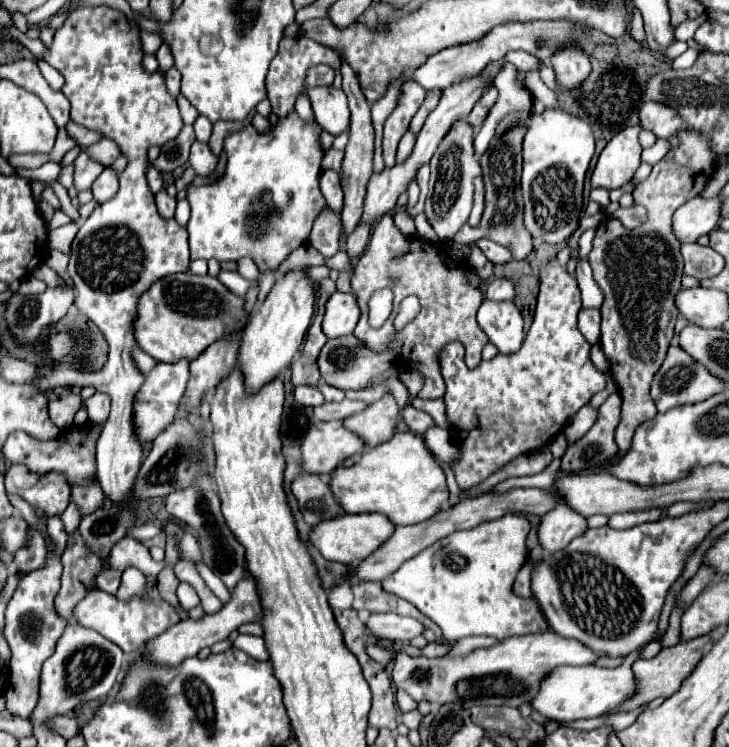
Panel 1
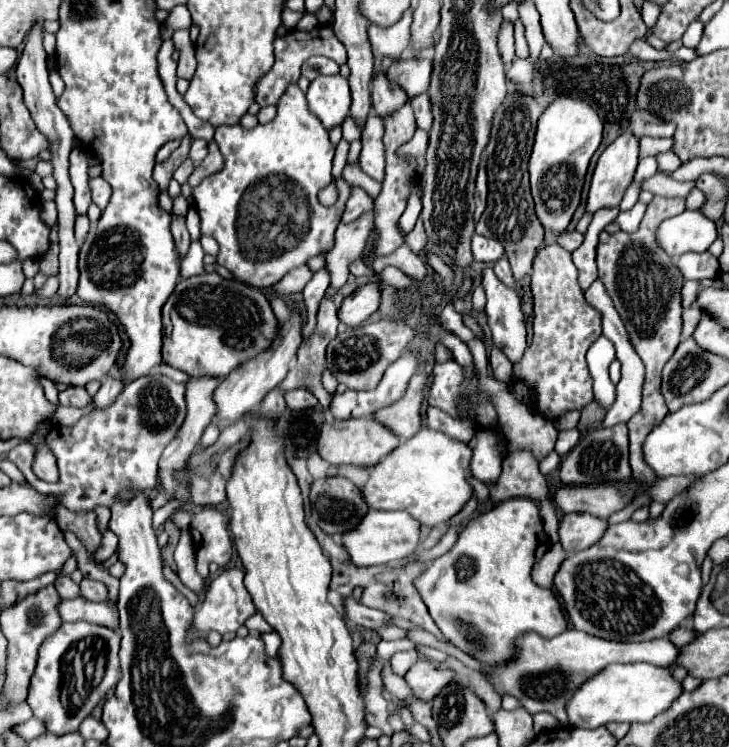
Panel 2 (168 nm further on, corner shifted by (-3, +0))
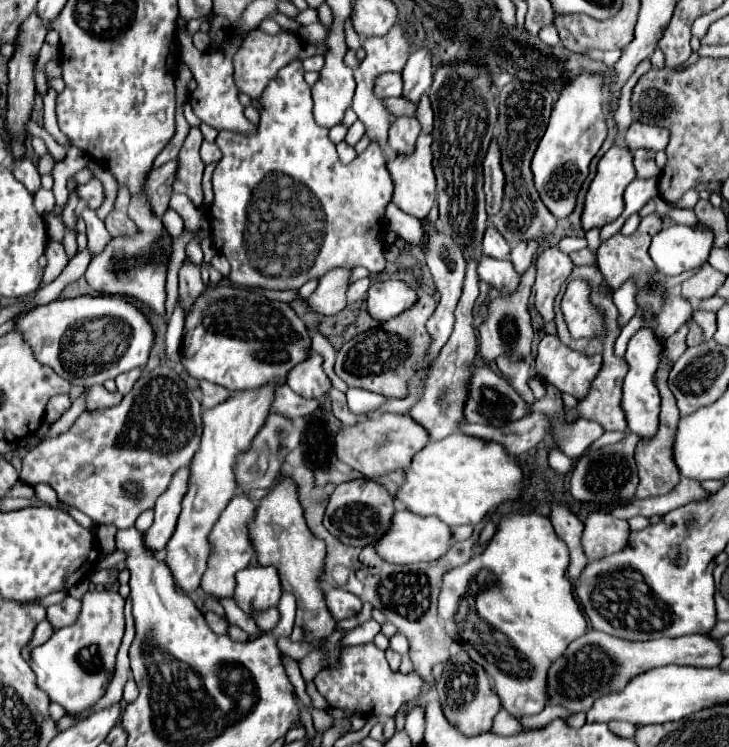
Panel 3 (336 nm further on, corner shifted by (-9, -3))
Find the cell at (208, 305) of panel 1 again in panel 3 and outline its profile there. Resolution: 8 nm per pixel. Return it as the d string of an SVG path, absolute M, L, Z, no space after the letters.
M210 285L186 315L182 365L194 379L206 379L228 391L282 385L288 373L310 357L308 327L288 303L270 301L258 289Z

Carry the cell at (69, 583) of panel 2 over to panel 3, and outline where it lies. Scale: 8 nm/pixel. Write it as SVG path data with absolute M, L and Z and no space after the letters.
M88 591L82 599L82 609L78 619L62 629L56 629L54 635L40 647L30 651L30 667L36 673L36 687L46 691L50 701L60 703L70 715L82 713L94 705L104 693L114 675L116 653L124 635L124 597L118 591Z

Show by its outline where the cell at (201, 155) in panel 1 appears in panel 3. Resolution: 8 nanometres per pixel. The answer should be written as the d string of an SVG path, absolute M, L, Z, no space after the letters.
M204 141L202 147L200 147L200 157L202 157L202 161L204 161L206 165L210 165L210 163L216 163L216 161L222 157L222 153L220 153L220 149L216 147L216 143Z

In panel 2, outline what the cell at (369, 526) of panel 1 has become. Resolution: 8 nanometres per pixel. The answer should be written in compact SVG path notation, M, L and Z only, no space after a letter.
M368 510L362 522L356 528L344 532L344 548L350 554L350 560L356 566L374 566L374 564L394 564L410 556L420 542L420 522L414 522L406 512L380 512Z

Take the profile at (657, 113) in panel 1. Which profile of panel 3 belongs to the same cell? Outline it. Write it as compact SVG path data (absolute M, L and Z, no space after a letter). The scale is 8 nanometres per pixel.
M634 121L626 131L626 145L630 151L636 151L640 147L660 151L660 149L666 149L668 145L668 131Z

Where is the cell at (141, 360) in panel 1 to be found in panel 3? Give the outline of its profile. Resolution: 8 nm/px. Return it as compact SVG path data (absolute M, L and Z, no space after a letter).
M200 381L200 391L202 391L202 405L206 409L216 407L218 403L224 403L230 397L228 389L214 385L214 383L208 383L208 381Z

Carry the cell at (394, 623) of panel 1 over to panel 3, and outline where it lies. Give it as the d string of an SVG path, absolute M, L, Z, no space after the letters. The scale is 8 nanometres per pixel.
M328 589L324 591L324 599L328 605L328 611L336 621L352 617L362 609L362 601L344 589Z

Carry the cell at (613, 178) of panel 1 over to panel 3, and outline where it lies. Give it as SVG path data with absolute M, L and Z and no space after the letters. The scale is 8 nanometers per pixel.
M610 147L602 159L598 161L598 169L596 175L590 183L588 189L588 197L584 199L584 211L582 211L582 229L590 231L594 227L604 227L606 223L612 223L620 217L620 213L624 211L624 189L630 181L634 181L636 171L632 165L632 153L626 147Z

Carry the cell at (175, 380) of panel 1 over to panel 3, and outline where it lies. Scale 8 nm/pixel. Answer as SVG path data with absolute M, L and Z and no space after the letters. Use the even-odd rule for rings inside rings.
M162 365L140 377L134 389L124 395L120 405L110 409L84 411L68 431L60 433L58 437L44 439L38 445L32 445L22 461L20 479L24 479L28 485L36 485L42 481L52 485L62 503L86 513L98 525L114 525L118 529L128 529L134 527L134 521L140 513L154 509L156 499L168 489L174 473L192 463L192 457L200 445L200 437L202 419L198 399L172 367ZM128 481L140 483L142 493L138 499L130 499L124 495L122 485Z

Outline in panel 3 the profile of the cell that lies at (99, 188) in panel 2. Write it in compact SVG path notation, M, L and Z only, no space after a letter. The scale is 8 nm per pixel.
M90 179L86 185L78 185L76 193L90 209L98 209L104 201L104 189L98 179Z

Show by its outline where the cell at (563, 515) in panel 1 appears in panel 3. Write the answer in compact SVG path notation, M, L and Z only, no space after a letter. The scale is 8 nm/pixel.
M590 513L584 521L584 553L590 561L618 553L628 545L628 521L616 519L608 513Z

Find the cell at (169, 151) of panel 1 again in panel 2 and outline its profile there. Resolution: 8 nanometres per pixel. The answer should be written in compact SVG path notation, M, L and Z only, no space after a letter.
M186 134L180 140L180 146L170 154L168 160L164 160L164 162L154 166L154 180L158 182L160 188L168 188L168 182L172 180L174 170L182 164L182 160L188 158L188 152L190 152L190 134Z

